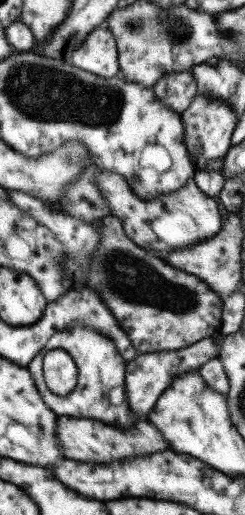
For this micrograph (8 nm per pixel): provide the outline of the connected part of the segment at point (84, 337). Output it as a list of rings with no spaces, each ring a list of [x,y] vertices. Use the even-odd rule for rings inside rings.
[[[73,323],[54,332],[46,344],[43,345],[43,348],[25,367],[34,380],[41,401],[56,417],[93,419],[105,424],[105,426],[113,426],[117,430],[127,430],[135,422],[139,422],[140,418],[127,408],[129,405],[127,405],[127,397],[125,397],[125,365],[123,357],[117,352],[116,346],[107,335],[101,334],[84,324]],[[53,349],[64,350],[75,363],[77,380],[75,389],[70,396],[59,397],[53,395],[44,385],[42,358],[47,351]]]

